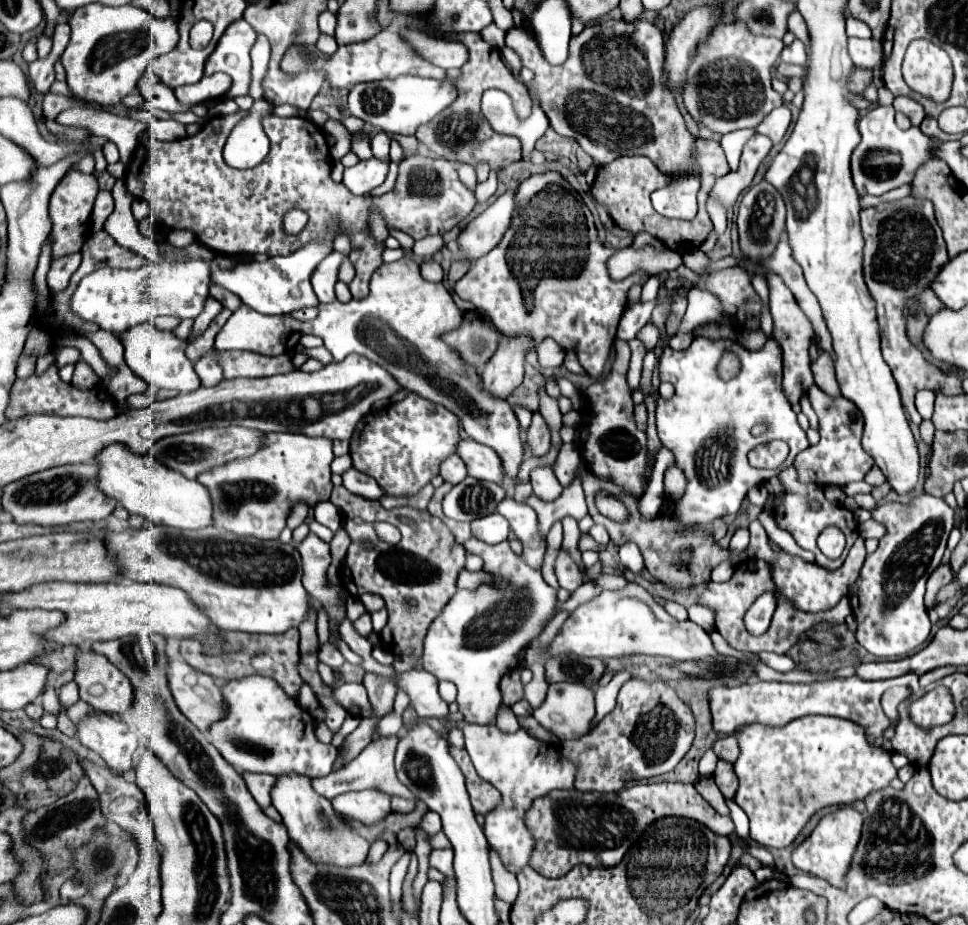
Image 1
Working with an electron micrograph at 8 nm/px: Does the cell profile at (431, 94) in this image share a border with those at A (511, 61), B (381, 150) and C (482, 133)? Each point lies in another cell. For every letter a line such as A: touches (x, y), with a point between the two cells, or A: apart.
A: apart
B: touches (382, 130)
C: touches (441, 111)

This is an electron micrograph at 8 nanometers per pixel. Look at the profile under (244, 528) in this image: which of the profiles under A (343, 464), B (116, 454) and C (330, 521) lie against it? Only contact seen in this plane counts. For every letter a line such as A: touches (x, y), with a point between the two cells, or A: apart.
A: touches (330, 465)
B: touches (210, 499)
C: touches (321, 501)

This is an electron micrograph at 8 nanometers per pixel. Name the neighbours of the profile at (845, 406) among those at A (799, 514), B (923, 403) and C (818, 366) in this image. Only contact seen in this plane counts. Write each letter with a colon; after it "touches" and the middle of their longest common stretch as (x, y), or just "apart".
A: touches (806, 481)
B: apart
C: touches (825, 392)

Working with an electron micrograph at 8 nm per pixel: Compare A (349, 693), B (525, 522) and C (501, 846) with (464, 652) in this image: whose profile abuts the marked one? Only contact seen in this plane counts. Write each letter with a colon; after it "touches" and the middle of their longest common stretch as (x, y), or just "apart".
A: apart
B: touches (528, 564)
C: touches (477, 723)

